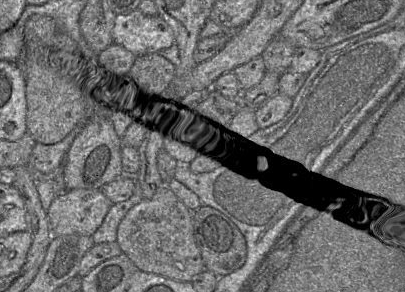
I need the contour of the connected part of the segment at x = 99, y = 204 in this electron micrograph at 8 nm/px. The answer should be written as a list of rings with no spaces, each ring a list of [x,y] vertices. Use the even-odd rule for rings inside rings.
[[[101,189],[59,191],[47,209],[52,234],[92,236],[111,205]]]

